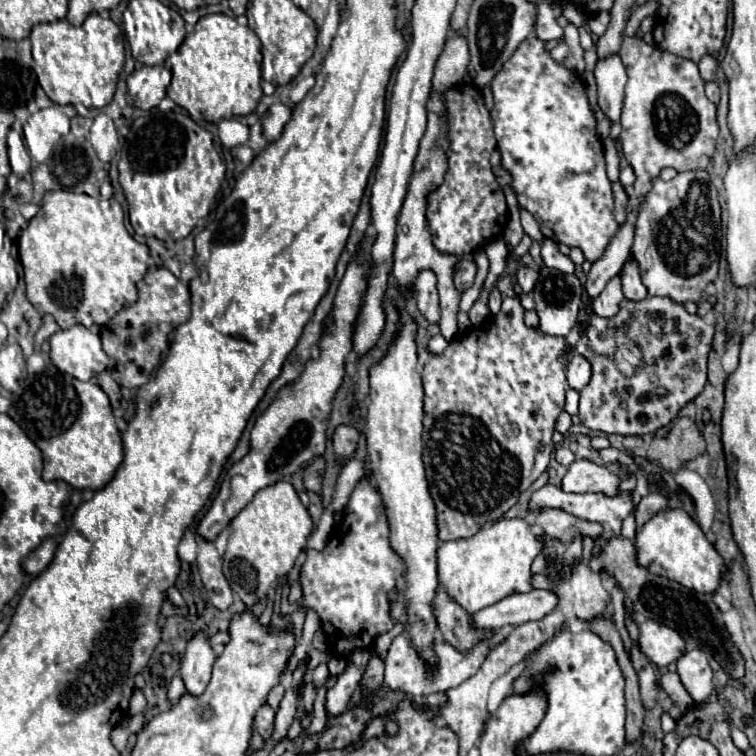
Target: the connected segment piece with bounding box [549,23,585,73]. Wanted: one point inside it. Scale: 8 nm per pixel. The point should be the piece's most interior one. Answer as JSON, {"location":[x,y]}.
{"location":[568,53]}

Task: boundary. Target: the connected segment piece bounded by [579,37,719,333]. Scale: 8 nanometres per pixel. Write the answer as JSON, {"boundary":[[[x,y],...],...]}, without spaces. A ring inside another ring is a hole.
{"boundary":[[[625,37],[621,43],[619,57],[627,69],[627,85],[625,85],[625,105],[621,115],[621,137],[619,143],[623,147],[623,155],[633,167],[637,181],[629,189],[629,205],[627,205],[627,223],[619,227],[619,233],[609,243],[605,255],[593,263],[585,291],[589,297],[587,319],[579,323],[579,333],[583,333],[589,325],[589,317],[593,315],[591,301],[605,289],[609,279],[619,275],[625,261],[631,257],[633,245],[633,229],[635,229],[635,207],[641,197],[649,191],[649,181],[659,175],[663,167],[675,167],[675,171],[693,171],[705,169],[711,163],[715,153],[715,141],[719,135],[719,125],[715,119],[715,105],[705,97],[703,85],[705,81],[699,75],[695,63],[677,57],[669,51],[661,51],[655,45],[647,45],[639,37]]]}

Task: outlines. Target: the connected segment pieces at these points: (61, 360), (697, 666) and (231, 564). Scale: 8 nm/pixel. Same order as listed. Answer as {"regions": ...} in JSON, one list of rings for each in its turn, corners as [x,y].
{"regions":[[[[83,325],[57,331],[49,343],[51,361],[57,365],[57,369],[77,377],[79,381],[97,377],[109,363],[109,357],[101,347],[101,337]]],[[[689,649],[677,661],[677,673],[679,673],[681,683],[687,689],[687,693],[695,699],[695,705],[703,705],[703,703],[711,701],[713,671],[701,649]]],[[[277,481],[261,491],[231,521],[231,537],[223,555],[223,575],[241,601],[251,607],[267,595],[271,583],[287,575],[311,535],[309,511],[301,505],[297,491],[287,481]]]]}

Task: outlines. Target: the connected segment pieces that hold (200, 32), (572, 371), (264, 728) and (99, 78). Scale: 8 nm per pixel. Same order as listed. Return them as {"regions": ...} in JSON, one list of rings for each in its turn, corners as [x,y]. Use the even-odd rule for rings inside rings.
{"regions":[[[[223,13],[205,15],[195,23],[195,29],[185,37],[181,47],[167,59],[167,66],[173,73],[167,97],[171,97],[179,107],[187,109],[191,119],[219,123],[221,119],[241,117],[255,111],[263,91],[261,91],[261,47],[255,33],[249,29],[247,18],[230,17]]],[[[575,353],[575,355],[569,357],[565,375],[567,375],[569,387],[575,389],[575,391],[581,391],[589,383],[589,379],[591,379],[591,365],[589,365],[589,361],[585,357]]],[[[265,703],[255,715],[255,729],[263,739],[269,739],[273,733],[273,719],[275,719],[275,711]]],[[[91,13],[81,27],[73,27],[65,19],[55,23],[39,23],[33,27],[29,39],[33,43],[33,69],[37,81],[53,103],[81,103],[97,109],[111,103],[125,61],[123,33],[111,19]]]]}

